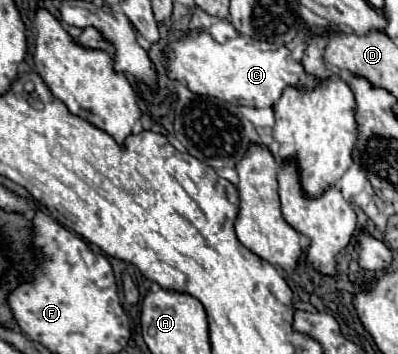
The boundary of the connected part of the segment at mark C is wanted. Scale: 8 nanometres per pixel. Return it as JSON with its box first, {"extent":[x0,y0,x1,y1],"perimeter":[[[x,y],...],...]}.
{"extent":[167,33,321,109],"perimeter":[[[199,33],[197,37],[173,43],[169,51],[175,53],[175,61],[167,63],[171,79],[187,83],[187,87],[197,95],[211,95],[235,105],[257,109],[273,107],[279,101],[283,89],[315,89],[321,83],[319,79],[315,79],[315,75],[307,75],[303,71],[301,61],[295,61],[285,45],[247,39],[245,35],[239,35],[225,43],[217,43],[211,35]]]}

